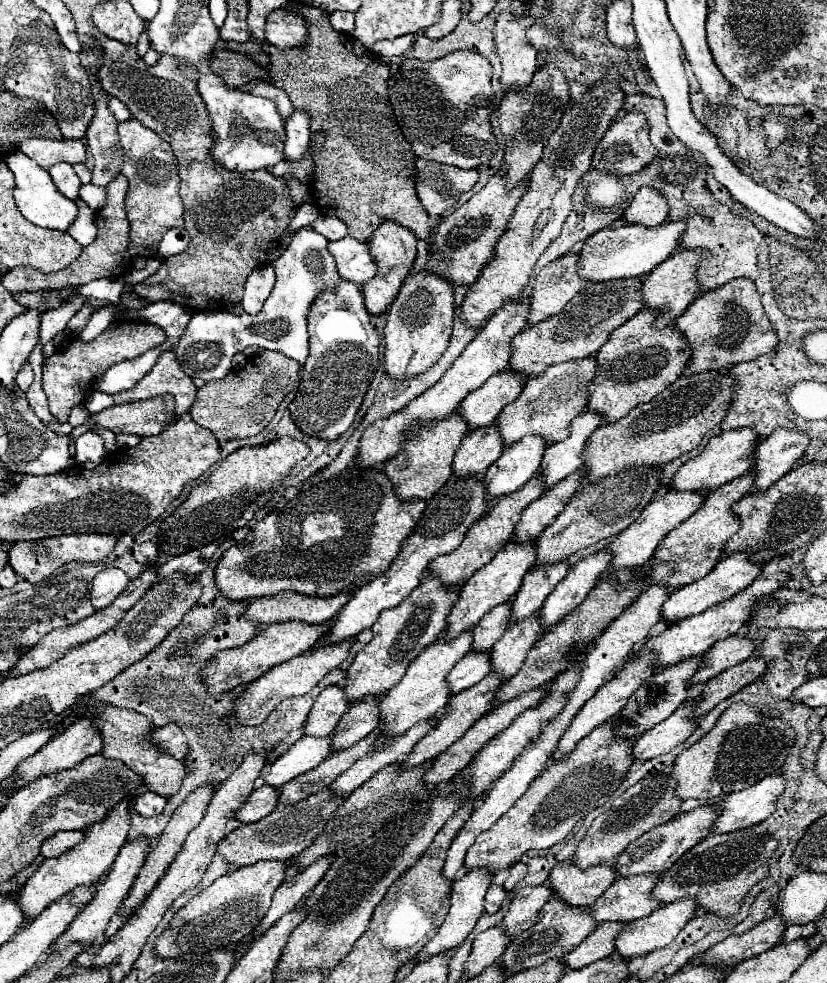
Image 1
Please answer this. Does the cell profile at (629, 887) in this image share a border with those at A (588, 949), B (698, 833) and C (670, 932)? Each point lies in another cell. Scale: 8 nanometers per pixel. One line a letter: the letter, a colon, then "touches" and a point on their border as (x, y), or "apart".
A: touches (609, 922)
B: touches (636, 875)
C: touches (644, 916)

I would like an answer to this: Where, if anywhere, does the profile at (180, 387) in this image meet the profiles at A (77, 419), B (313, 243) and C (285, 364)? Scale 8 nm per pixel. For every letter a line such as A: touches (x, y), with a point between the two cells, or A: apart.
A: apart
B: touches (180, 364)
C: touches (193, 403)

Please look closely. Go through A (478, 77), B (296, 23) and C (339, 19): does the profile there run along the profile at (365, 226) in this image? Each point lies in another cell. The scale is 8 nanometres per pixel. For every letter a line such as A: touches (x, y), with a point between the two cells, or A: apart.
A: touches (396, 120)
B: touches (294, 46)
C: touches (336, 28)

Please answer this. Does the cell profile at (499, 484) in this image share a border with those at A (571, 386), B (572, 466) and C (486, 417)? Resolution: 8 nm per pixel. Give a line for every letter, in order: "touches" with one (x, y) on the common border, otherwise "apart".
A: touches (525, 437)
B: touches (541, 459)
C: apart

